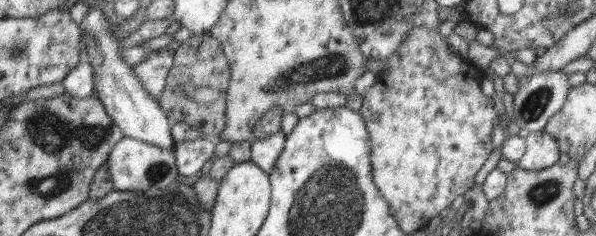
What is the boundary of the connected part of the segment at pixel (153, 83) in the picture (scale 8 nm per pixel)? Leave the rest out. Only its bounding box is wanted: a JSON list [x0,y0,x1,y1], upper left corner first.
[131,48,174,104]

